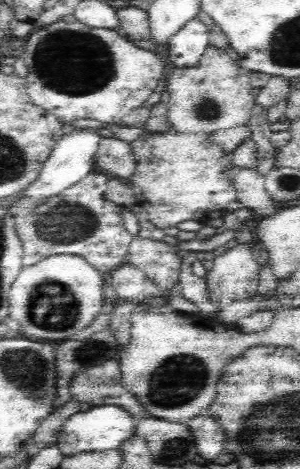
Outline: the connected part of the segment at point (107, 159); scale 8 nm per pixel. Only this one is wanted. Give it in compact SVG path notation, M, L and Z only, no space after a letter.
M116 137L102 139L96 151L96 171L108 177L116 177L118 181L130 183L130 177L136 171L136 159L130 143L124 143Z

